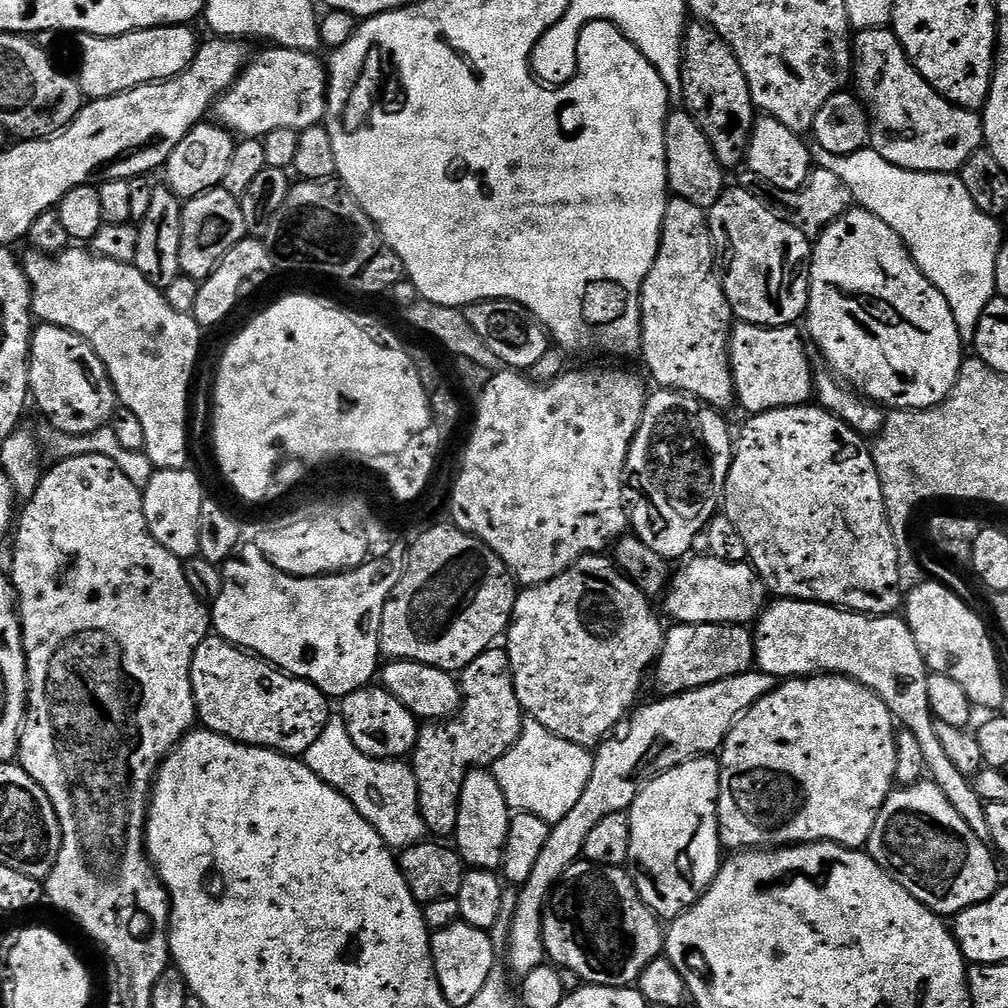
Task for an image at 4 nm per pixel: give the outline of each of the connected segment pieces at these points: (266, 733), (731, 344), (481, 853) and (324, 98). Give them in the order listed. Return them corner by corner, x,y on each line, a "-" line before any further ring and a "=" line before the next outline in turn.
210,634
198,646
198,650
192,659
192,689
196,699
198,720
209,732
217,732
219,736
225,736
236,740
240,744
252,744
256,748
270,748
273,752
280,752
284,756
303,757
310,746
318,739
318,734
326,726
330,715
329,697
325,696
308,683
297,676
290,676
281,672
279,668
271,665
259,656
236,645
223,640
221,636
=
739,322
731,325
728,333
728,364
732,367
736,404
744,407
745,413
799,408
813,399
814,371
808,365
805,337
798,329
796,326
763,328
757,324
=
487,767
473,768
466,774
462,782
462,794
458,806
458,826
454,833
454,847
469,869
500,868
512,817
513,813
506,802
506,794
502,794
502,786
=
279,46
269,47
269,52
264,52
260,57
253,59
249,63
248,67
241,72
240,77
233,82
232,87
220,97
218,103
215,105
215,115
218,117
219,123
223,127
227,128
229,132
235,134
240,138
263,138
266,134
270,134
270,130
282,130
283,128
289,128
295,132
299,132
304,128
309,128
315,124
321,123
328,115
328,74
326,71
325,61
319,60
316,56
311,56
310,53
304,52
300,48
281,48

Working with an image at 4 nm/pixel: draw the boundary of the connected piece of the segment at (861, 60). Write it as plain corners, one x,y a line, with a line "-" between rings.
891,27
862,28
853,35
852,80
855,95
860,97
860,103
868,114
870,147
894,166
915,172
956,174
966,158
970,158
970,154
974,154
984,144
981,113
971,108
959,108
935,92
922,78
920,71
909,62
900,39

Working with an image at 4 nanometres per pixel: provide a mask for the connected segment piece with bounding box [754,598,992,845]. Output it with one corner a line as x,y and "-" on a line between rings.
776,598
755,621
754,643
755,667
771,676
848,676
874,690
874,694
886,702
893,717
907,731
912,732
914,738
918,738
918,746
922,746
922,758
926,758
927,775
942,790
942,794
946,794
946,802
950,802
950,806
962,814
966,826
978,834
983,844
991,845
992,835
990,822
986,822
985,801
976,793
975,783
962,775
954,762
950,762
942,742
938,742
936,718
930,710
930,669
903,615
866,616
862,612
850,612
830,604

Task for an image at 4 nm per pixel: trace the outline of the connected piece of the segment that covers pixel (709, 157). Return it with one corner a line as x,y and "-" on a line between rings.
669,111
664,127
664,141
671,195
686,198
686,202
694,202
694,206
705,210
712,208
714,202
718,202
718,198
724,193
726,170
718,162
706,134
702,134
702,126
698,126
698,122
694,122
692,115
686,111

